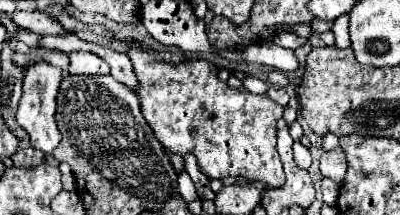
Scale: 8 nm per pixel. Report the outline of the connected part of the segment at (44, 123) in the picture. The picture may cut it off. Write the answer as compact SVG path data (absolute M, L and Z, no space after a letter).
M45 61L33 63L27 67L25 77L23 77L23 95L19 101L19 111L17 111L17 123L29 133L31 145L43 153L51 153L59 141L61 133L55 125L55 107L57 107L57 91L63 79L63 71L59 67L53 67Z

